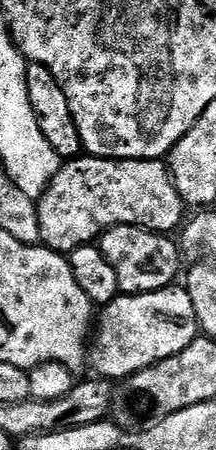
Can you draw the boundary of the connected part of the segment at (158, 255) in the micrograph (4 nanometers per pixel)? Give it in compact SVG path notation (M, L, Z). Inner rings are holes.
M115 226L108 228L99 241L101 252L111 262L115 274L119 274L119 286L127 295L143 295L170 287L173 280L182 275L182 249L172 235L152 232L135 226ZM174 240L174 241L173 241ZM178 248L178 249L177 249Z

